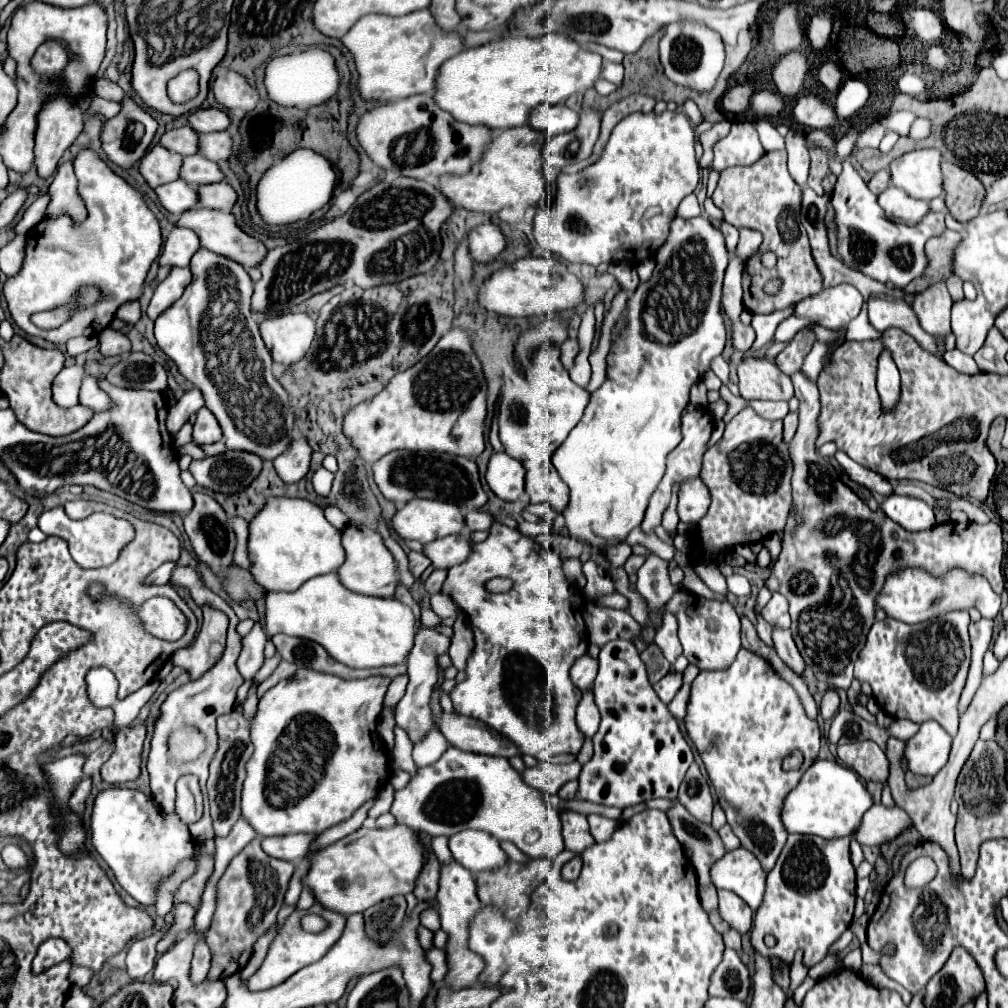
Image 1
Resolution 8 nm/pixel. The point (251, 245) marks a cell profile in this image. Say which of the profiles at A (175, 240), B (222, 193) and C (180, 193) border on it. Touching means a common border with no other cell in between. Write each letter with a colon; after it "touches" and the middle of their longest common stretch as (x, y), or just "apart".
A: touches (193, 231)
B: touches (215, 208)
C: touches (186, 210)

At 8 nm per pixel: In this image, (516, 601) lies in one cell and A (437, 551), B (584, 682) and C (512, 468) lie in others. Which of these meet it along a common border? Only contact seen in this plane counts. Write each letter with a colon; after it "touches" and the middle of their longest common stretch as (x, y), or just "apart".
A: touches (464, 559)
B: touches (569, 673)
C: apart

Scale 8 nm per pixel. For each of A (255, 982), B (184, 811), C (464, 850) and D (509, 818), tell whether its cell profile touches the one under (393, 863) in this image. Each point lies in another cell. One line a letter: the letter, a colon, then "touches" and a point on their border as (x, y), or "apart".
A: touches (331, 910)
B: apart
C: apart
D: touches (409, 826)

